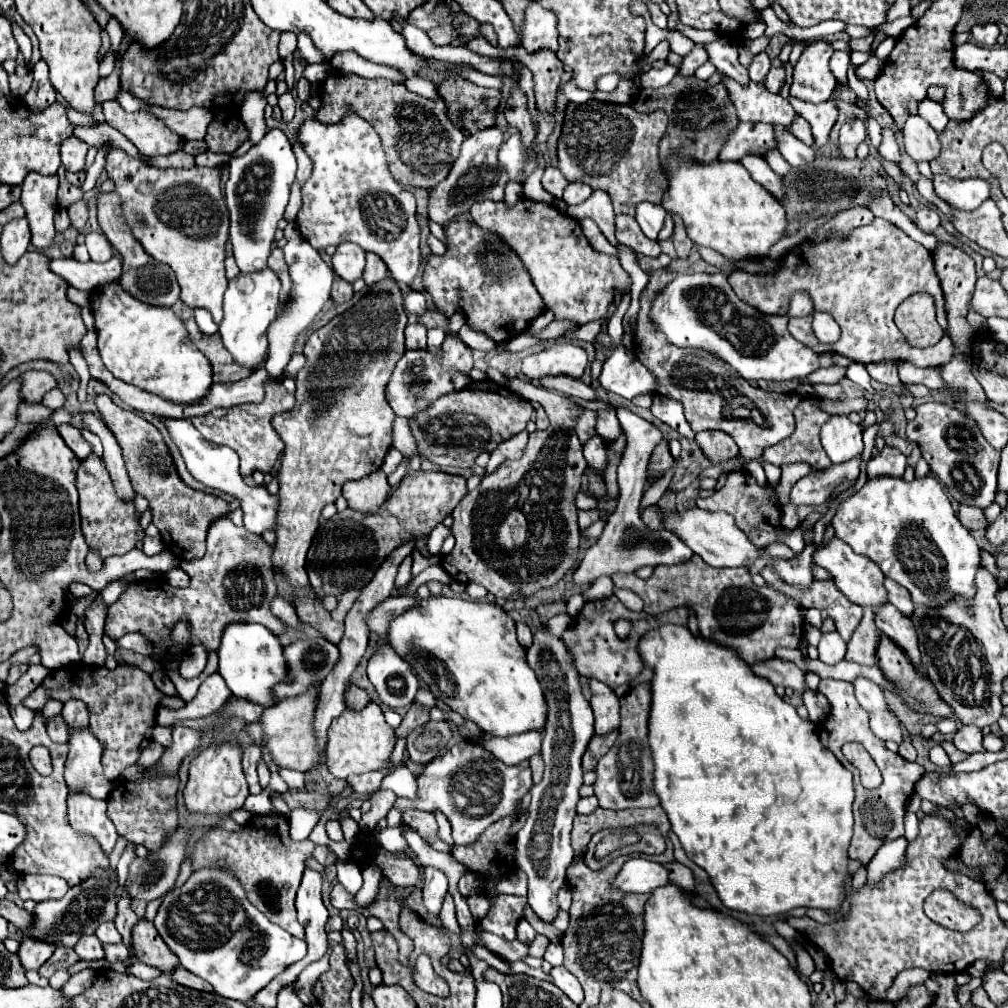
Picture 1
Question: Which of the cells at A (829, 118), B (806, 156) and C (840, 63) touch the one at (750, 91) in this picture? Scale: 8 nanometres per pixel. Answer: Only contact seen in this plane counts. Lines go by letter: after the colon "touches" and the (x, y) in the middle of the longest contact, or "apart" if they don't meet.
A: touches (792, 106)
B: touches (779, 124)
C: apart

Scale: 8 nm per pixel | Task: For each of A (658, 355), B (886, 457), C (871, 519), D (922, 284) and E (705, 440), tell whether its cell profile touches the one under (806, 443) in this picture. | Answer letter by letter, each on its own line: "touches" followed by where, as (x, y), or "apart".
A: touches (780, 440)
B: apart
C: apart
D: apart
E: apart

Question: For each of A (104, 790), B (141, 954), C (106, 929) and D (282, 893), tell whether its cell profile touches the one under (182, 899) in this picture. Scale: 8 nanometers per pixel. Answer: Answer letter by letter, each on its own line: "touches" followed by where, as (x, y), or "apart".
A: apart
B: touches (165, 942)
C: apart
D: touches (250, 900)

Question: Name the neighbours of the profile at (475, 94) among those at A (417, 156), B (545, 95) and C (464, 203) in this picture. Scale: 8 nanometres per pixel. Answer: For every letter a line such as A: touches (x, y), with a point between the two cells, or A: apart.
A: touches (447, 113)
B: apart
C: touches (483, 128)

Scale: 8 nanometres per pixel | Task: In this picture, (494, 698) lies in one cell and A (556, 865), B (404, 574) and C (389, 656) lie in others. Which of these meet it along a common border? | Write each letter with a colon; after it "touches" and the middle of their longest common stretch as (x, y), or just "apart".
A: touches (540, 687)
B: apart
C: touches (403, 660)

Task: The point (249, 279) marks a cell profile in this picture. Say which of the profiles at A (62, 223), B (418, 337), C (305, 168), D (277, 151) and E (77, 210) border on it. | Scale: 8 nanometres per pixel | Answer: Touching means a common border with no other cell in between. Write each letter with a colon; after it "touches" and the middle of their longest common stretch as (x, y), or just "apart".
A: apart
B: apart
C: apart
D: touches (253, 272)
E: apart

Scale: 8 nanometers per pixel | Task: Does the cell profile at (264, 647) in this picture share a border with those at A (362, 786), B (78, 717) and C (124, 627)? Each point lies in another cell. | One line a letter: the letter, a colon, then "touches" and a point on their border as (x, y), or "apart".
A: apart
B: apart
C: touches (245, 622)

